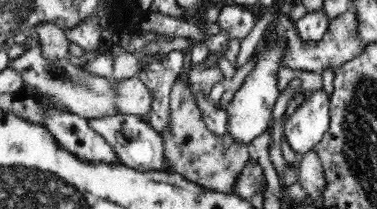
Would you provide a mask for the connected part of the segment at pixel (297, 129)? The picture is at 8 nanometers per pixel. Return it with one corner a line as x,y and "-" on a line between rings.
320,87
310,91
304,97
304,103
298,105
298,109
290,117
286,117
284,135
298,155
312,151
312,147
322,141
324,133
328,133
330,103
332,99
324,91
324,87

